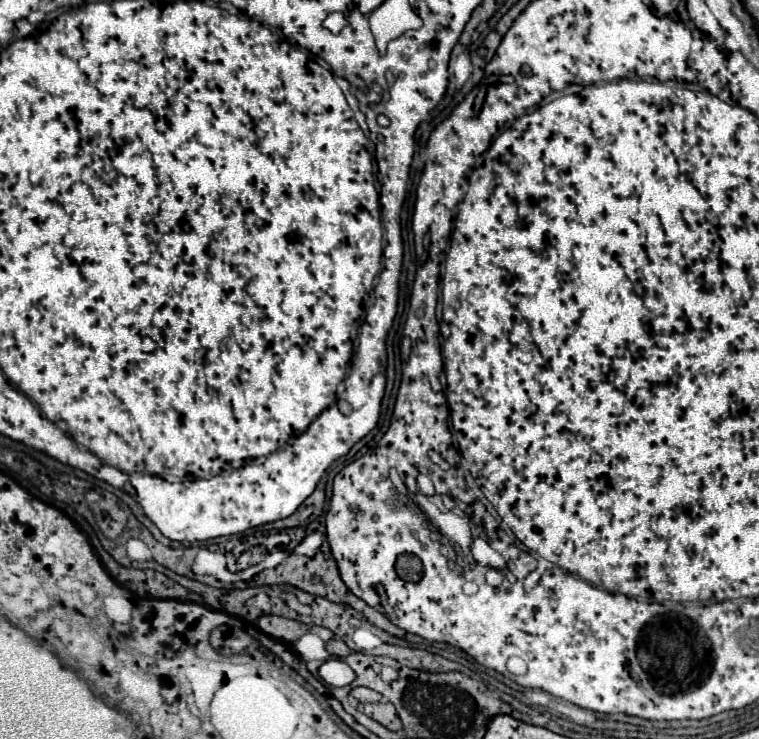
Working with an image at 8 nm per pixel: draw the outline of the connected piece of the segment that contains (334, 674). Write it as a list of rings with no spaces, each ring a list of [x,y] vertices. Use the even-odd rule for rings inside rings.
[[[328,659],[320,667],[320,677],[324,679],[326,685],[344,687],[356,679],[356,673],[342,659]]]

